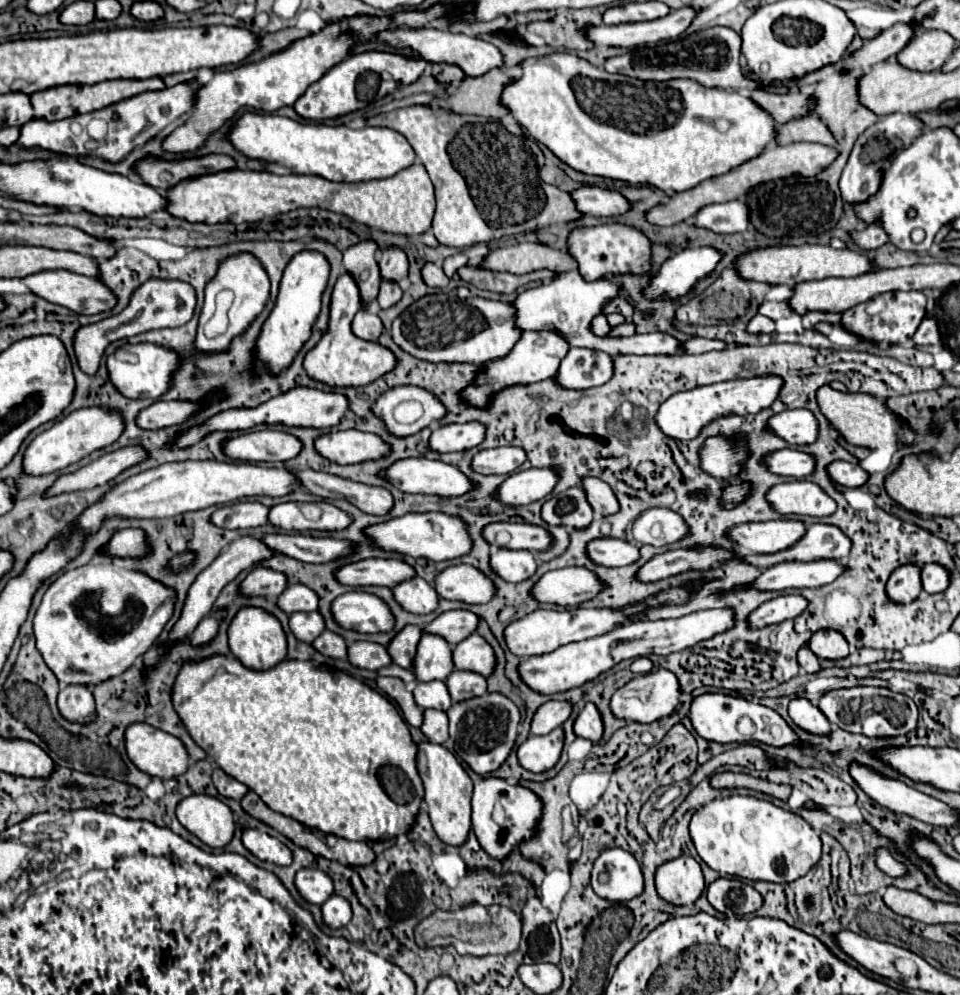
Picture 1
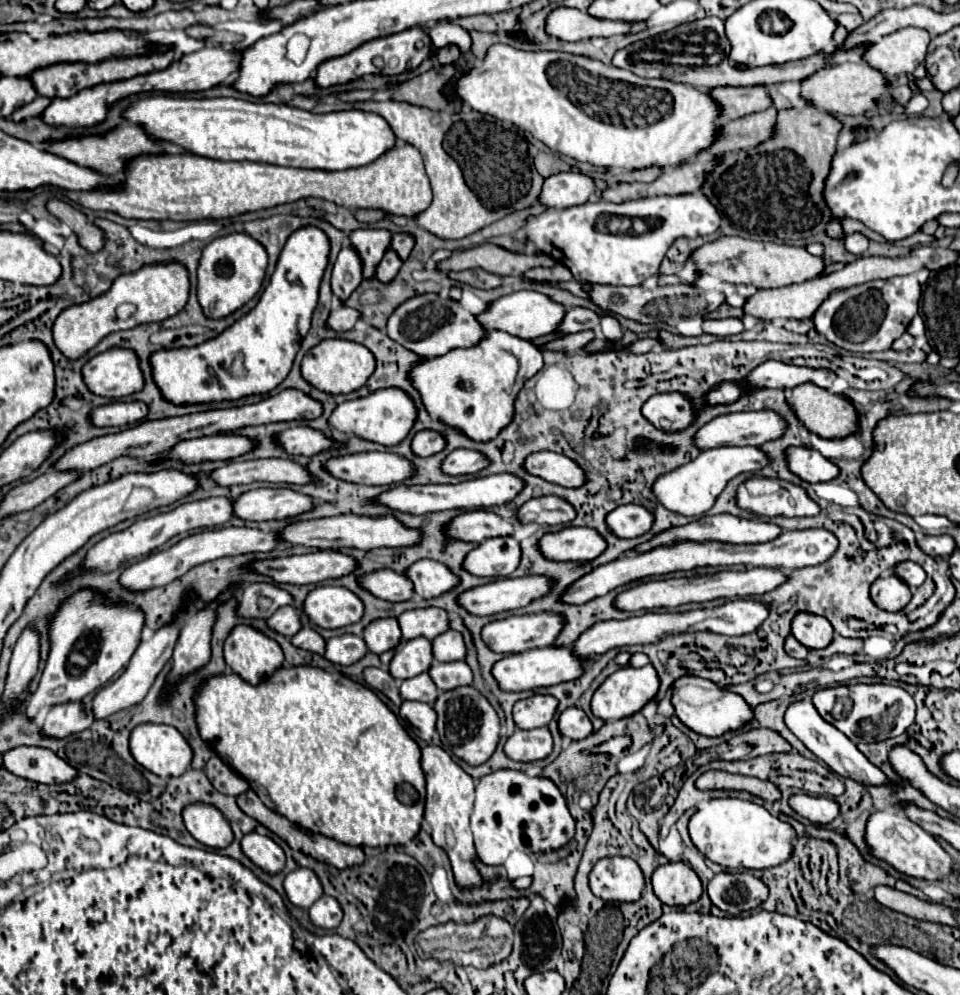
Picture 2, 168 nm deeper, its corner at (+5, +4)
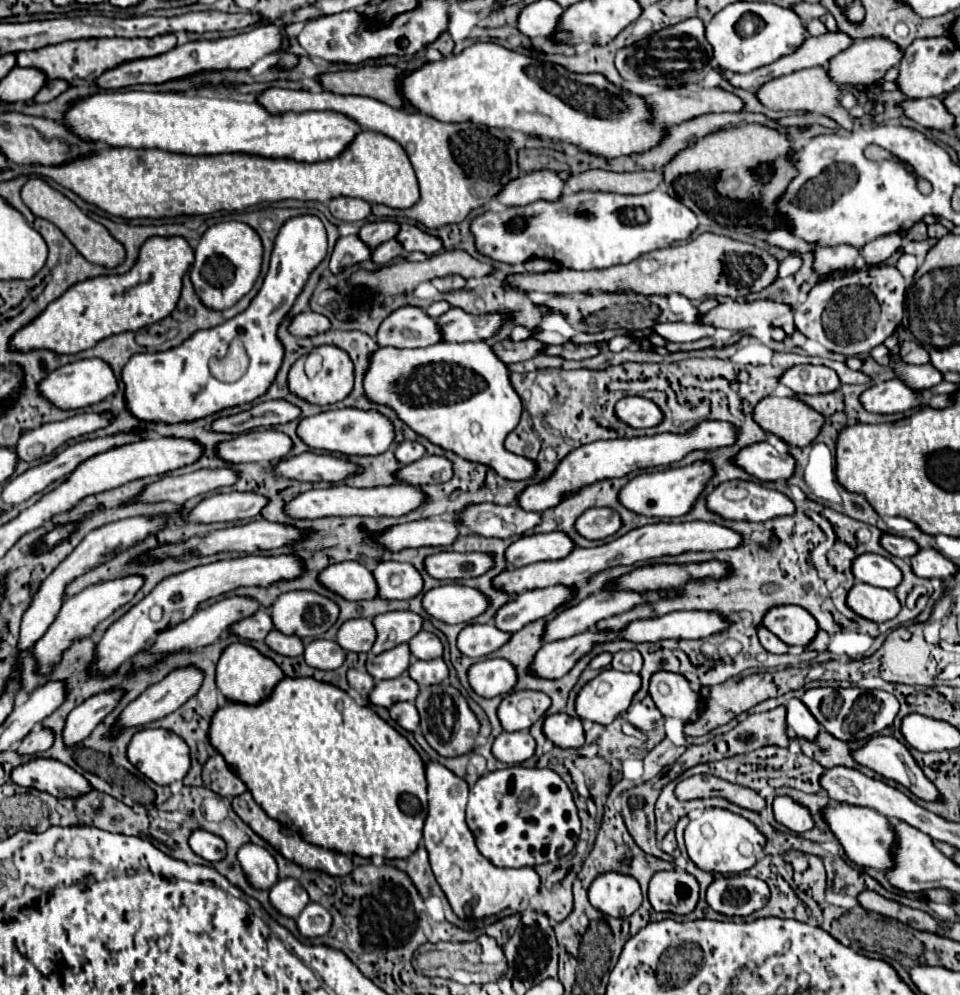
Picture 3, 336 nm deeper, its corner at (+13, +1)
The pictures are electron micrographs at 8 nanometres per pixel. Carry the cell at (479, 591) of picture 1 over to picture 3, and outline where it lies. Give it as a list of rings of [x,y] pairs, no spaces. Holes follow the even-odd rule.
[[[383,561],[373,569],[381,599],[411,599],[423,589],[421,573],[411,563]]]

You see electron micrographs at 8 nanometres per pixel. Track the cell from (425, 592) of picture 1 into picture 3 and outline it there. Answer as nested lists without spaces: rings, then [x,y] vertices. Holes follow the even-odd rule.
[[[341,561],[329,565],[317,575],[317,581],[347,601],[377,597],[377,583],[373,573],[357,561]]]

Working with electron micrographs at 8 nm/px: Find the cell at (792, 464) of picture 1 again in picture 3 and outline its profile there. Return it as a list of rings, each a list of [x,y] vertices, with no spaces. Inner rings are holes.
[[[697,461],[693,465],[687,465],[687,467],[679,467],[679,469],[641,473],[641,475],[633,477],[631,481],[627,481],[627,485],[621,487],[617,499],[623,507],[627,507],[629,511],[633,511],[637,515],[645,515],[645,517],[681,517],[693,507],[695,499],[699,497],[701,489],[711,479],[711,475],[713,475],[711,465],[701,463],[701,461]]]

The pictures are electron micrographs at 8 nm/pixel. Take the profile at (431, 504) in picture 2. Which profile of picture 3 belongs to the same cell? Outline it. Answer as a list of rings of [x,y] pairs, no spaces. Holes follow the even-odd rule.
[[[395,483],[389,487],[373,487],[373,489],[355,489],[349,485],[335,485],[327,489],[311,489],[289,503],[285,503],[283,511],[291,519],[319,519],[319,517],[353,517],[353,515],[389,515],[399,517],[413,509],[417,509],[425,501],[425,495],[419,487],[411,487],[405,483]]]

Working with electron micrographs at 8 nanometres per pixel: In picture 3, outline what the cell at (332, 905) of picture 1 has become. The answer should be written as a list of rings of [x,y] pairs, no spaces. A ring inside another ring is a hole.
[[[309,903],[295,921],[297,921],[299,933],[303,937],[309,937],[309,939],[321,937],[331,929],[331,915],[319,903]]]

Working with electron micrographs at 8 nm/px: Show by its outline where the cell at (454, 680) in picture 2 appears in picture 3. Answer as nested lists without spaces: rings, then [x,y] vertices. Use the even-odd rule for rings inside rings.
[[[413,659],[407,673],[421,687],[435,685],[435,683],[441,683],[443,679],[447,679],[447,665],[443,663],[443,659],[431,659],[431,661]]]

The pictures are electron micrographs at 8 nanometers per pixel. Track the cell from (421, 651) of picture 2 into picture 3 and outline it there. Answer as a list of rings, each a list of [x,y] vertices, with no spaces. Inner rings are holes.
[[[401,643],[389,651],[383,651],[381,655],[375,655],[373,659],[367,659],[365,667],[375,681],[383,681],[383,679],[393,679],[405,673],[409,663],[411,663],[409,645]]]

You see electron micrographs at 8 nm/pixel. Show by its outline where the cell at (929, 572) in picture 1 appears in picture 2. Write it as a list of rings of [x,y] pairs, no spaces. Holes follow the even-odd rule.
[[[901,562],[895,566],[895,574],[909,584],[911,588],[919,588],[925,582],[925,570],[917,562]]]

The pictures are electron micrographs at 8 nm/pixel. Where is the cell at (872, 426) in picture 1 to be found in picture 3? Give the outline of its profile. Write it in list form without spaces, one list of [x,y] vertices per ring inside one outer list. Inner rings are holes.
[[[765,397],[757,403],[757,407],[753,409],[753,419],[757,419],[757,425],[767,431],[777,435],[779,439],[783,439],[789,447],[805,447],[811,445],[811,441],[819,435],[821,427],[823,427],[823,417],[813,411],[811,407],[807,407],[805,403],[801,403],[795,397]]]

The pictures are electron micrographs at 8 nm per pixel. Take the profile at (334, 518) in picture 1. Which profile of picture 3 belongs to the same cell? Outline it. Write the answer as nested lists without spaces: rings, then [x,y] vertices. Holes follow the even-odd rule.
[[[217,493],[211,497],[205,497],[199,505],[195,505],[191,511],[185,513],[185,521],[191,523],[215,523],[215,521],[237,521],[237,519],[249,519],[255,517],[263,507],[267,499],[257,493]]]

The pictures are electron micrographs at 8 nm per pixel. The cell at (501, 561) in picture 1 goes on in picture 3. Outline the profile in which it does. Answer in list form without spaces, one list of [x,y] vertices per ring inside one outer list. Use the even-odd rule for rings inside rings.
[[[441,551],[425,557],[425,571],[435,579],[463,579],[479,577],[493,567],[493,559],[487,553],[453,553]]]

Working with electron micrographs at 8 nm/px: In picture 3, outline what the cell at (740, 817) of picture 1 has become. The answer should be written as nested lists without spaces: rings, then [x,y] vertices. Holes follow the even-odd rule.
[[[705,809],[699,819],[689,821],[685,829],[685,847],[689,859],[709,873],[741,873],[755,865],[757,855],[763,851],[765,837],[757,827],[727,809]]]

